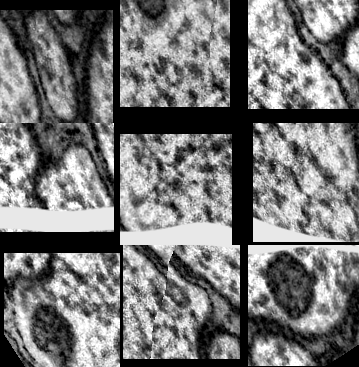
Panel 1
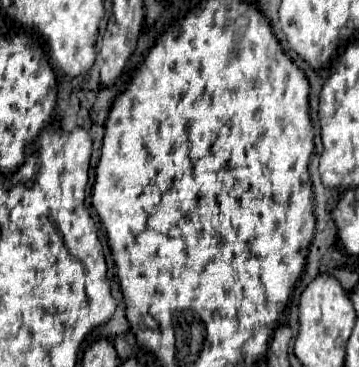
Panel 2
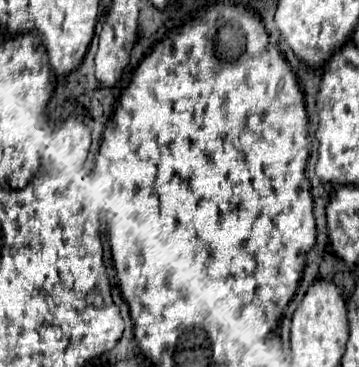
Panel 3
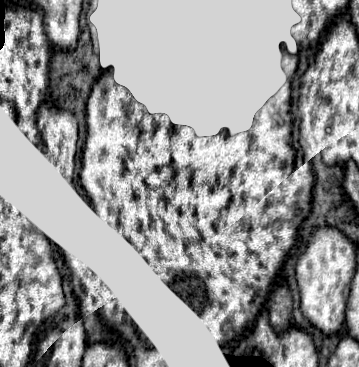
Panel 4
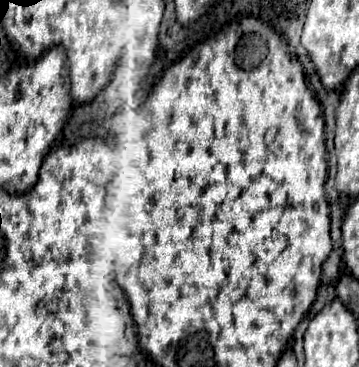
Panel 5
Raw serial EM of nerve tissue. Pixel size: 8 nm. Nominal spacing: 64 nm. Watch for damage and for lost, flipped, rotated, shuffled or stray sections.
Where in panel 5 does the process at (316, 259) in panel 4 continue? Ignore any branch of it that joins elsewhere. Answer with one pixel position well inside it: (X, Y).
(332, 343)

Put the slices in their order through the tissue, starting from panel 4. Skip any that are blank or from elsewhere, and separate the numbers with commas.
4, 2, 1, 3, 5

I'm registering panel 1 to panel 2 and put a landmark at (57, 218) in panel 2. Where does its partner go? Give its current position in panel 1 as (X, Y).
(105, 278)

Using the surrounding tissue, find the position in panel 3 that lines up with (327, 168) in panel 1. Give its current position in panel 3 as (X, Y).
(263, 268)

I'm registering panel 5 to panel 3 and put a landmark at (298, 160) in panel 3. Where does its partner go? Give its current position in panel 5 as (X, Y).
(315, 171)

